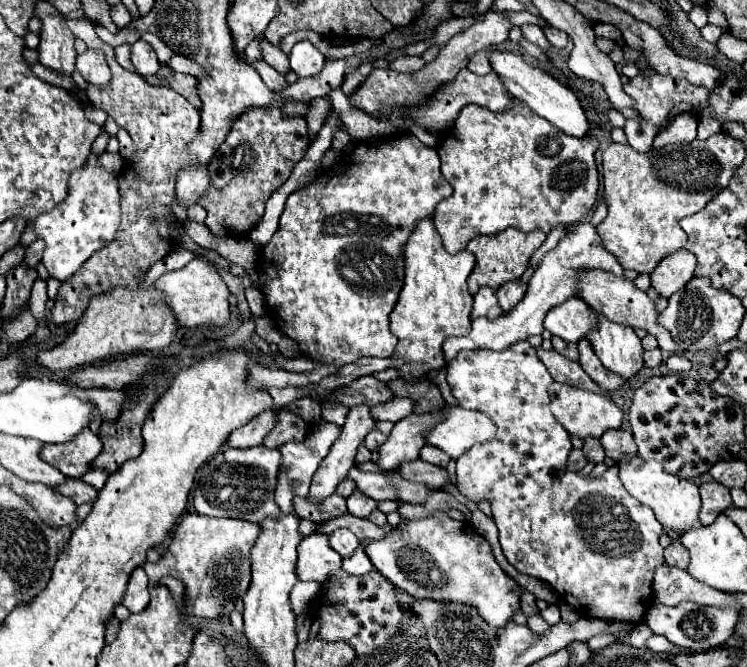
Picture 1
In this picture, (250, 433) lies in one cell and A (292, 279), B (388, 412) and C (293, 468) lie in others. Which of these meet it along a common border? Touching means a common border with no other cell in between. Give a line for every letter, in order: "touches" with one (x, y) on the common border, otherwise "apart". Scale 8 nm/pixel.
A: apart
B: apart
C: apart

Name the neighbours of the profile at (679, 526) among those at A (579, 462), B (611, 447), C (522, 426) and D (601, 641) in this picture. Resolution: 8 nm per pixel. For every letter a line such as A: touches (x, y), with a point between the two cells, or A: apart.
A: apart
B: touches (627, 458)
C: touches (637, 499)
D: apart

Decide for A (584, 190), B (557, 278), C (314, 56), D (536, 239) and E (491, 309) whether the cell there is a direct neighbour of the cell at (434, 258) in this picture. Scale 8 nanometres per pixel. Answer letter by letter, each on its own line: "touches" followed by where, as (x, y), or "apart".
A: touches (441, 240)
B: touches (454, 336)
C: apart
D: touches (471, 271)
E: touches (471, 306)

